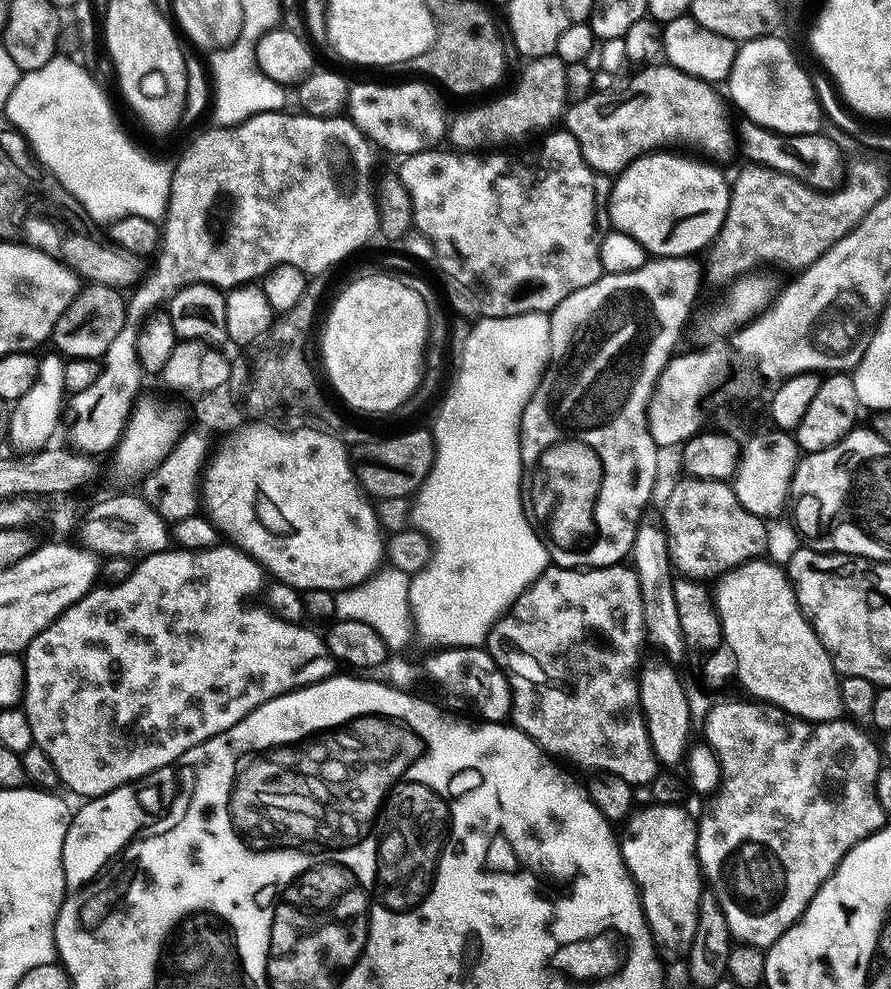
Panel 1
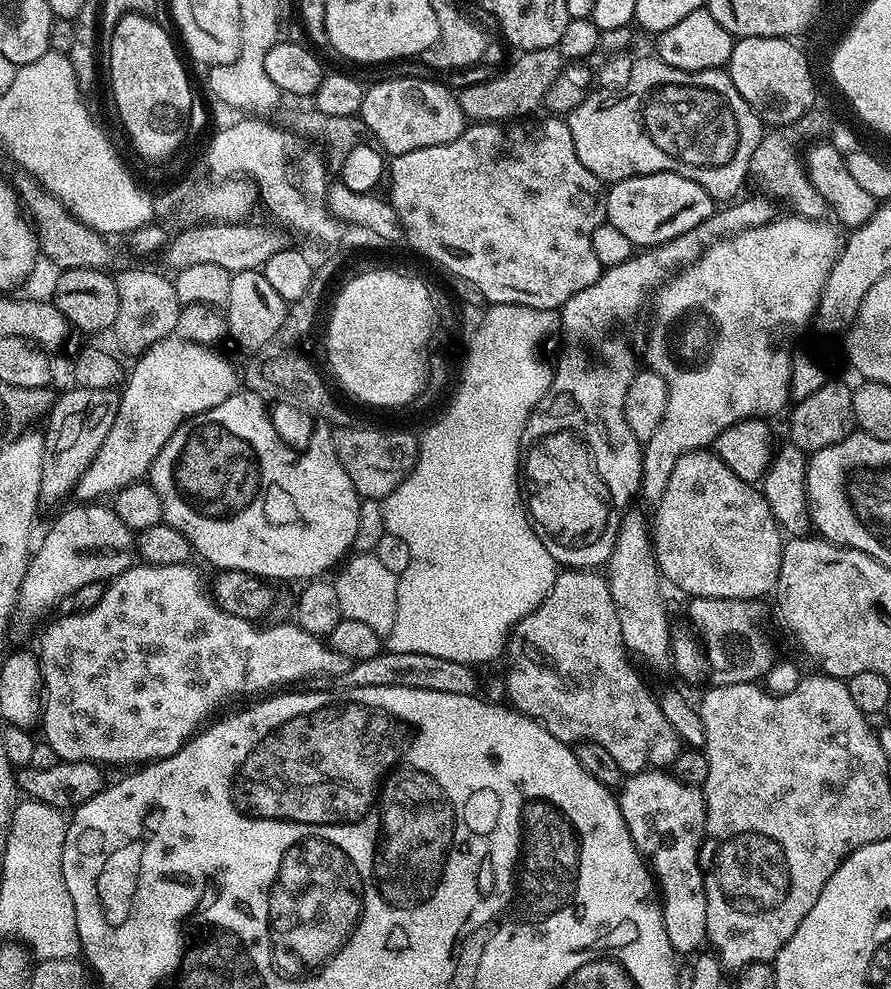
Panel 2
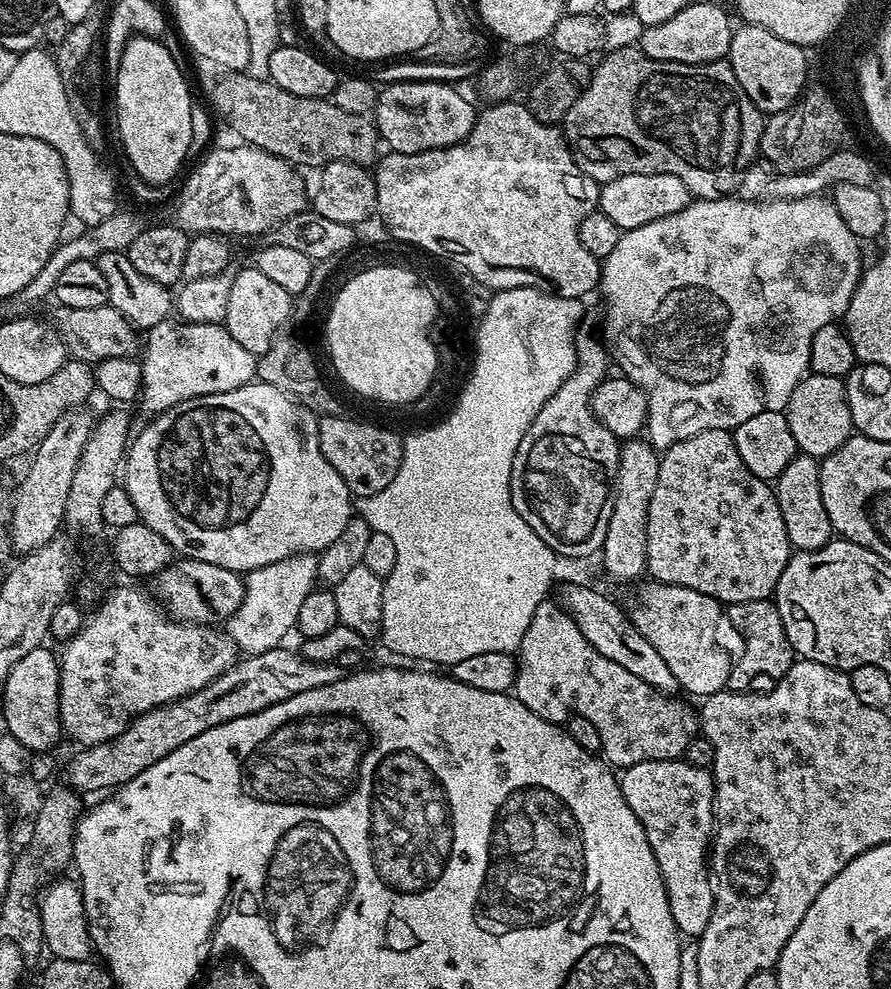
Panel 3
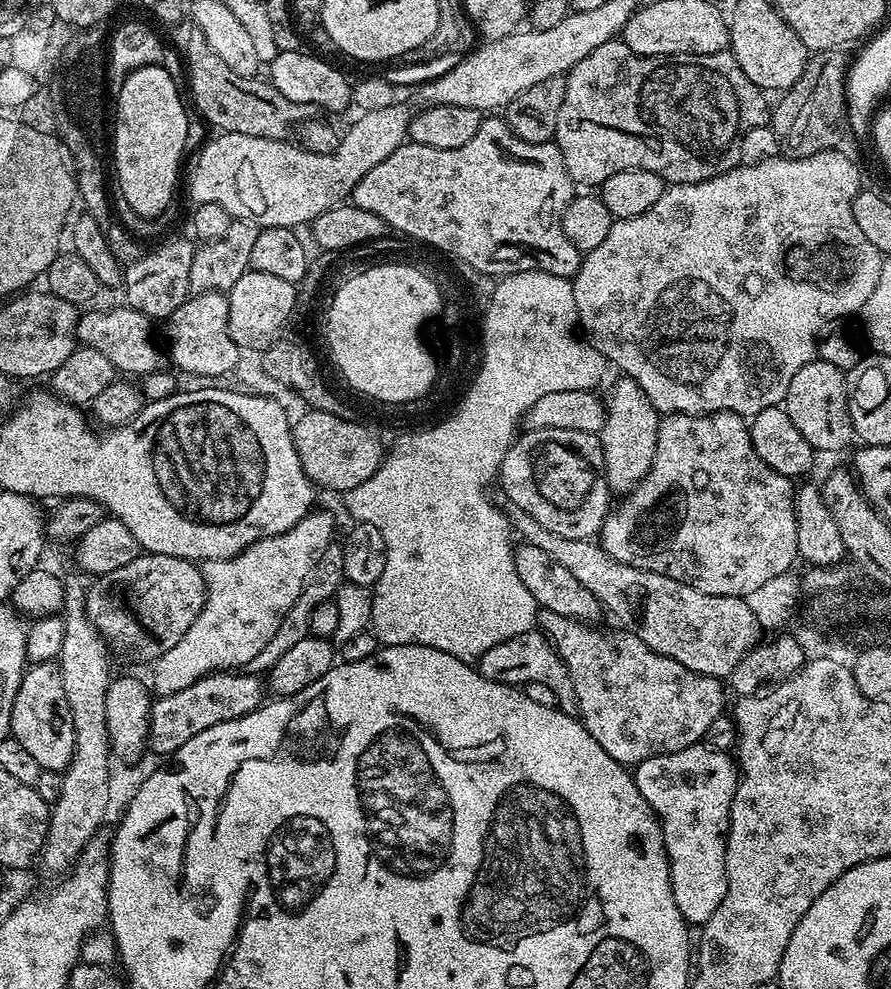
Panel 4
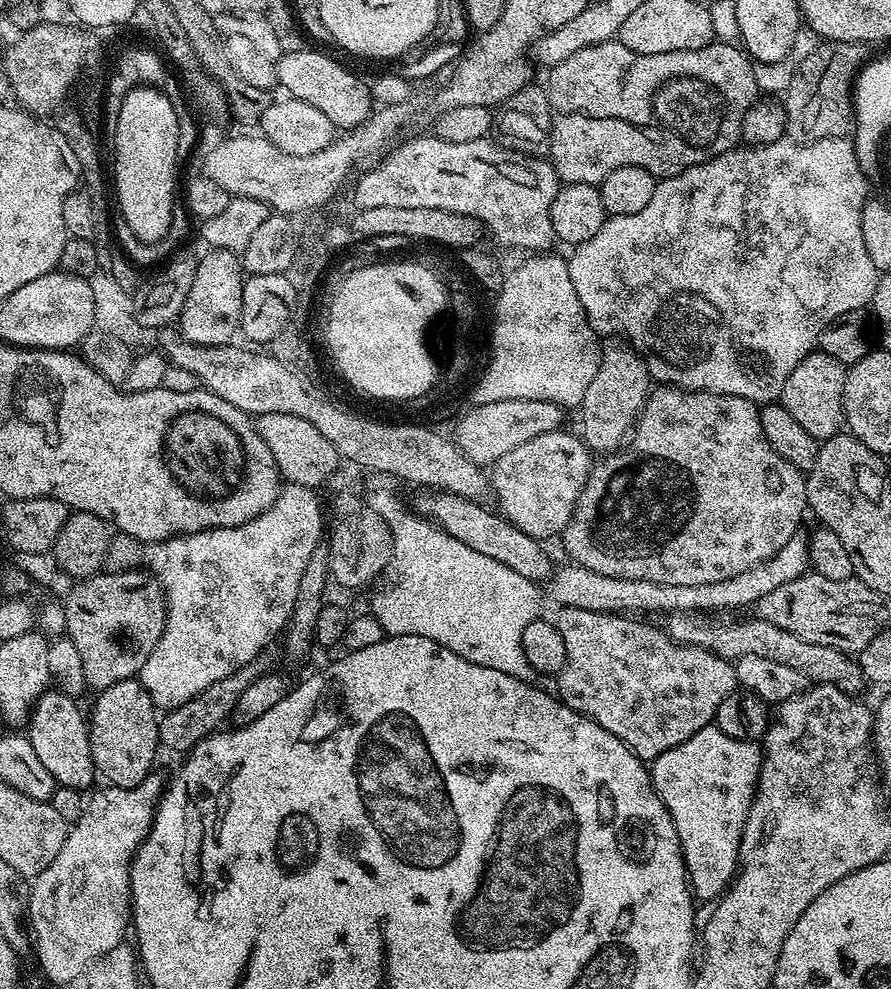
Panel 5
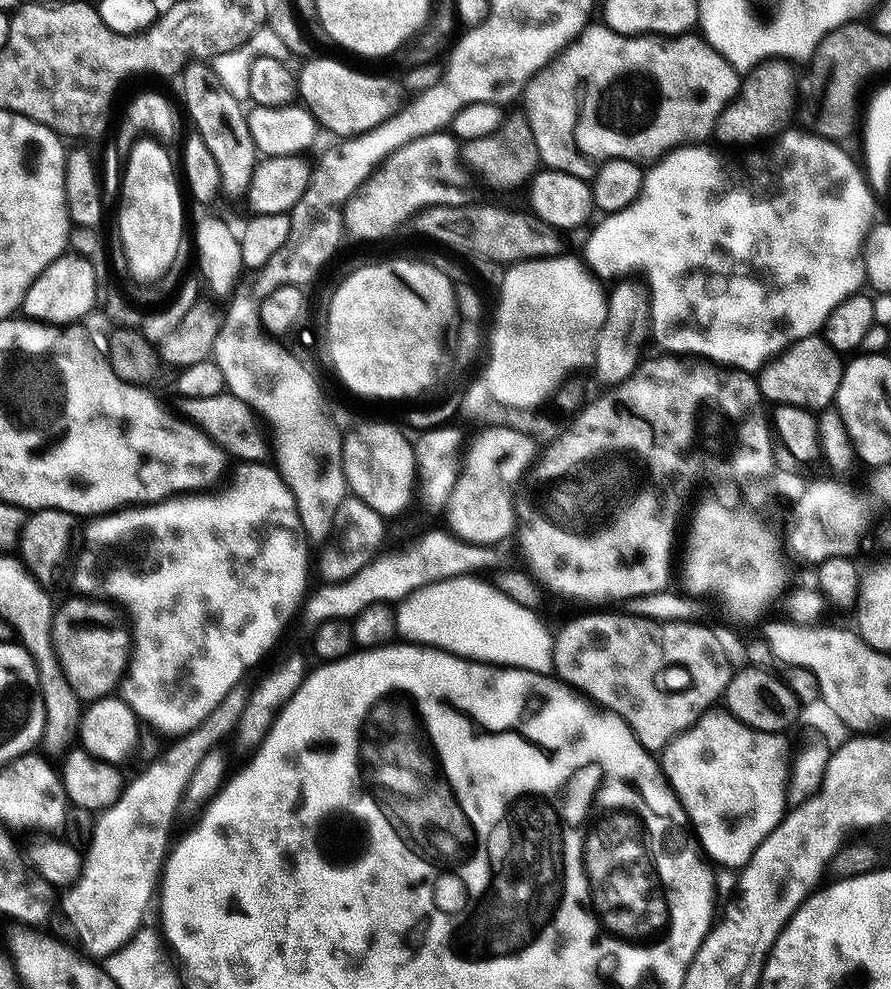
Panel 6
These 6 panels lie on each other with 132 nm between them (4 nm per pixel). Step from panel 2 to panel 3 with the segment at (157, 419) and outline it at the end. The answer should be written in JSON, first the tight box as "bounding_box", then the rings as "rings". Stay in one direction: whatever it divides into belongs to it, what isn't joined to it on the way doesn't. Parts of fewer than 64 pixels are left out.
{"bounding_box":[138,318,258,414],"rings":[[[169,318],[147,329],[146,336],[148,341],[142,344],[144,386],[138,404],[148,414],[159,414],[190,398],[238,390],[257,379],[258,357],[242,350],[223,324],[185,324]]]}

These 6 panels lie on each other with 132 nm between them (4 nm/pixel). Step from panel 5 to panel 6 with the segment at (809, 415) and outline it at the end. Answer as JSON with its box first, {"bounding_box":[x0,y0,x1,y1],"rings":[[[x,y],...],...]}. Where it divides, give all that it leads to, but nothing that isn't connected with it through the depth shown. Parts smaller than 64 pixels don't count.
{"bounding_box":[758,335,845,410],"rings":[[[823,335],[807,336],[795,340],[778,356],[773,356],[758,373],[760,393],[773,405],[789,404],[809,410],[827,408],[836,399],[836,391],[842,382],[845,361],[841,353],[832,349]]]}

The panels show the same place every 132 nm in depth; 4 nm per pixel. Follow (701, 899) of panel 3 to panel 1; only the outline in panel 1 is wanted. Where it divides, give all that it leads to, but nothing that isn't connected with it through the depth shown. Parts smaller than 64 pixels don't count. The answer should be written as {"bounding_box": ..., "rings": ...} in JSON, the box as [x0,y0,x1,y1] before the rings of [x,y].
{"bounding_box":[620,804,702,954],"rings":[[[652,804],[649,808],[639,808],[626,821],[628,833],[620,840],[620,853],[628,873],[636,881],[653,940],[665,953],[684,954],[694,942],[694,930],[698,930],[702,891],[702,869],[696,856],[698,824],[694,816],[692,820],[691,814],[676,804]]]}

